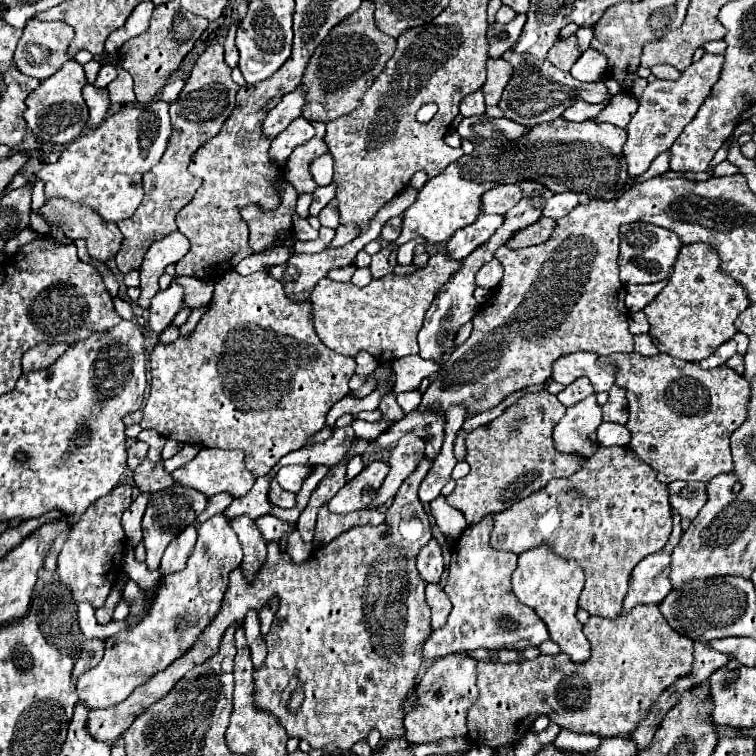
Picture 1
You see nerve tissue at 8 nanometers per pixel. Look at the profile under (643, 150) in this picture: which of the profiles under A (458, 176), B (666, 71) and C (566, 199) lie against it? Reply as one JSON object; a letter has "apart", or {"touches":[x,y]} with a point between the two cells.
{"A":{"touches":[624,156]},"B":{"touches":[669,79]},"C":"apart"}

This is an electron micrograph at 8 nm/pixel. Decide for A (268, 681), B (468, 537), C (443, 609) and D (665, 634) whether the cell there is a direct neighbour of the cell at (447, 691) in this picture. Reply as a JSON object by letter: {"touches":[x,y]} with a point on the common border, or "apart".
{"A":{"touches":[403,726]},"B":{"touches":[450,654]},"C":"apart","D":{"touches":[474,702]}}

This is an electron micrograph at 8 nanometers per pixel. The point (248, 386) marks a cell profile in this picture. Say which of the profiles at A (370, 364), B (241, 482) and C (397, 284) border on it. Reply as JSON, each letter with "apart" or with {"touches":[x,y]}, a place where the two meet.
{"A":{"touches":[356,365]},"B":{"touches":[238,449]},"C":{"touches":[319,337]}}

